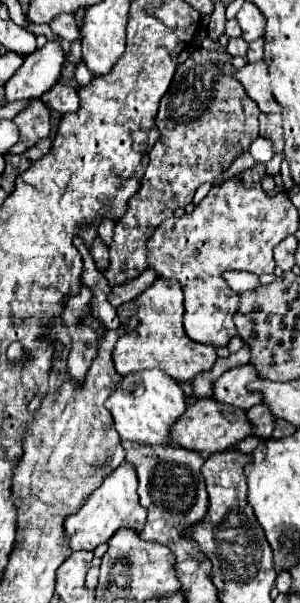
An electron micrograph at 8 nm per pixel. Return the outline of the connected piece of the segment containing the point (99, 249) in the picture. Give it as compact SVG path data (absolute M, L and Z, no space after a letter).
M96 237L94 245L92 245L92 257L94 257L94 261L96 261L98 271L104 273L106 267L108 267L108 261L110 261L110 259L108 259L108 247L102 243L100 237Z

